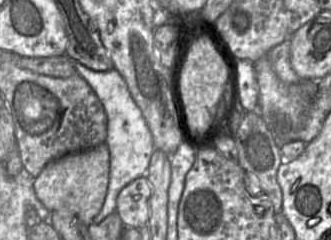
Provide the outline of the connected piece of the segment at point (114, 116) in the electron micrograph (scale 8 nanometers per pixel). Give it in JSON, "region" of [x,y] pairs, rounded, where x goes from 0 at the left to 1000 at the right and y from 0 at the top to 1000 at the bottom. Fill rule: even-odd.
{"region":[[[230,250],[221,258],[233,304],[248,317],[290,388],[323,479],[317,600],[332,633],[332,733],[311,858],[278,917],[278,929],[296,933],[317,904],[350,879],[360,800],[402,750],[441,733],[468,608],[444,508],[423,450],[402,417],[387,358],[363,304],[350,288],[287,296]]]}

